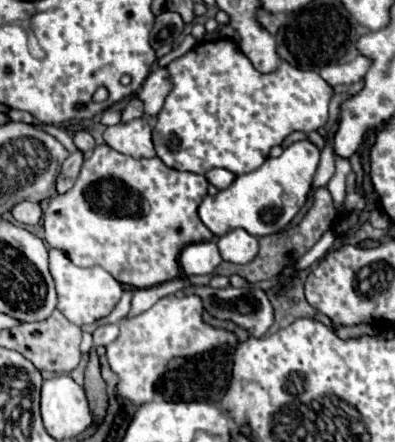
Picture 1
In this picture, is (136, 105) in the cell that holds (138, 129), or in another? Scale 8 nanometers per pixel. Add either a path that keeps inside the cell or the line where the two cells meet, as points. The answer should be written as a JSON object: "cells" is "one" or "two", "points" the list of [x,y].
{"cells":"two","points":[[121,123],[131,122],[132,120],[146,117]]}

